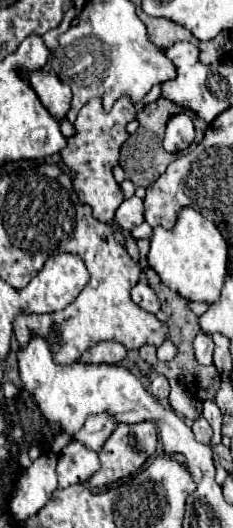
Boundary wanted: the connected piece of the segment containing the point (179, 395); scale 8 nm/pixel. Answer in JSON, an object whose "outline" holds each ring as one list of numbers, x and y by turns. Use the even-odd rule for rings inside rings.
{"outline":[[169,379,170,393,169,403,177,414,195,421,200,412,192,405,192,397,190,393,177,381,177,379]]}

